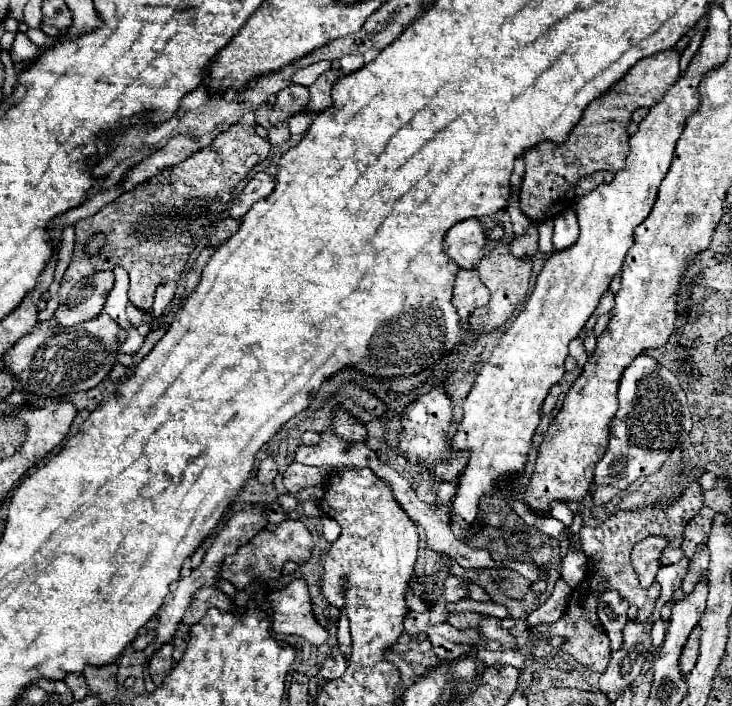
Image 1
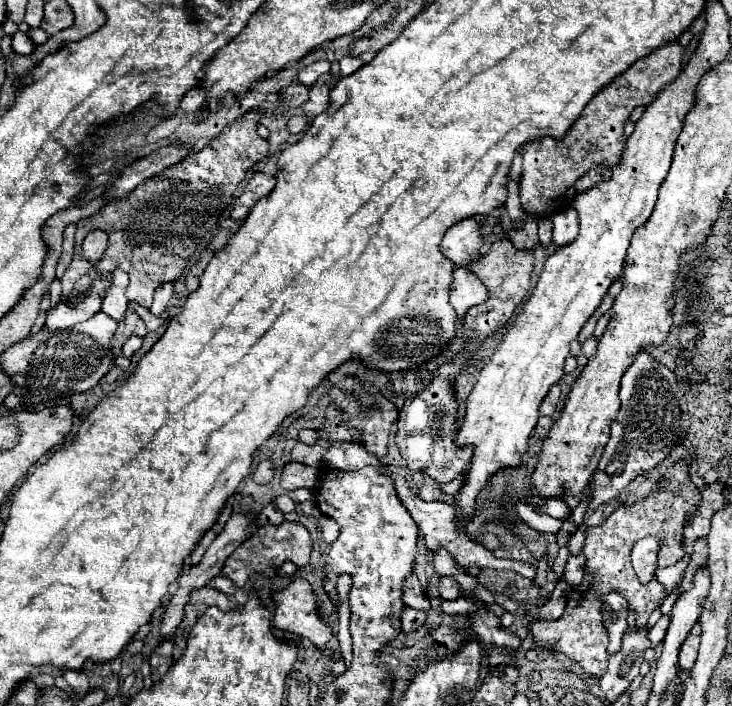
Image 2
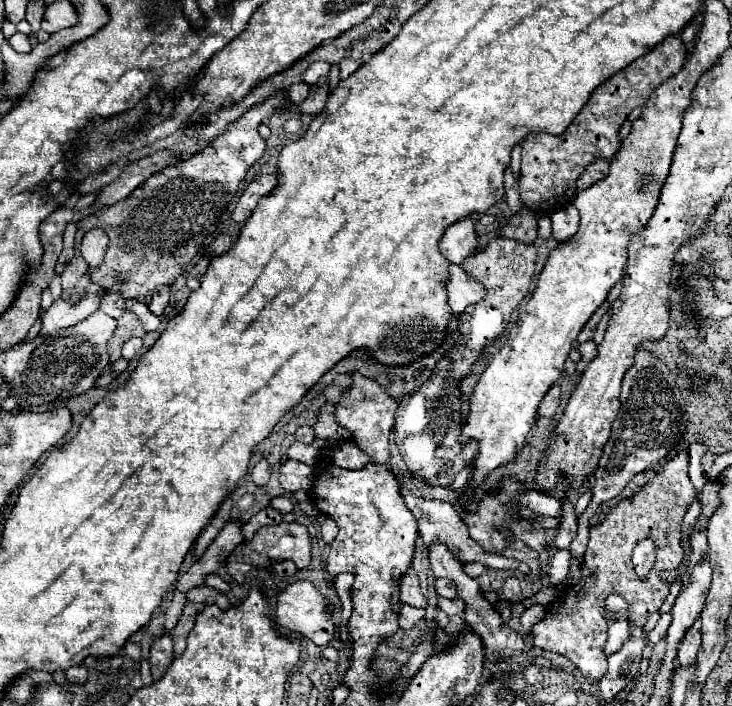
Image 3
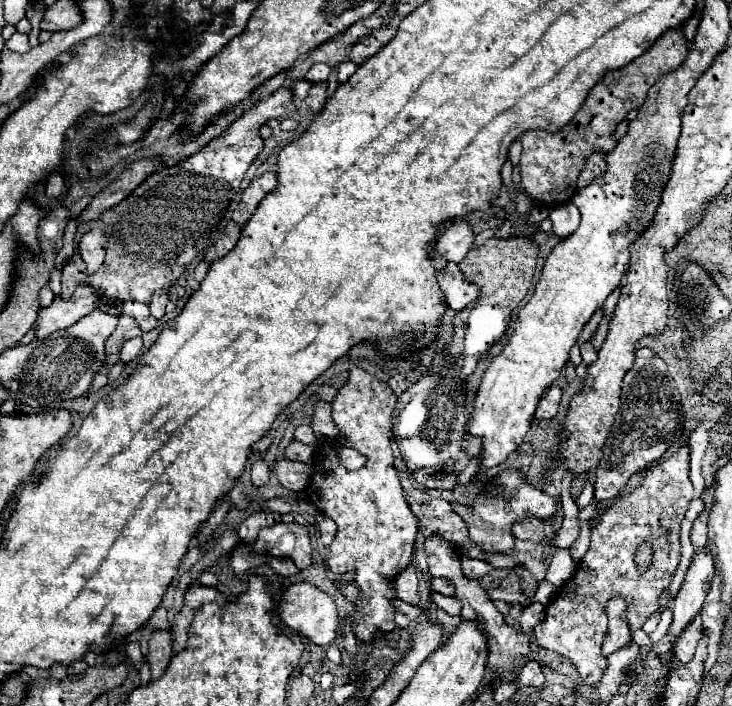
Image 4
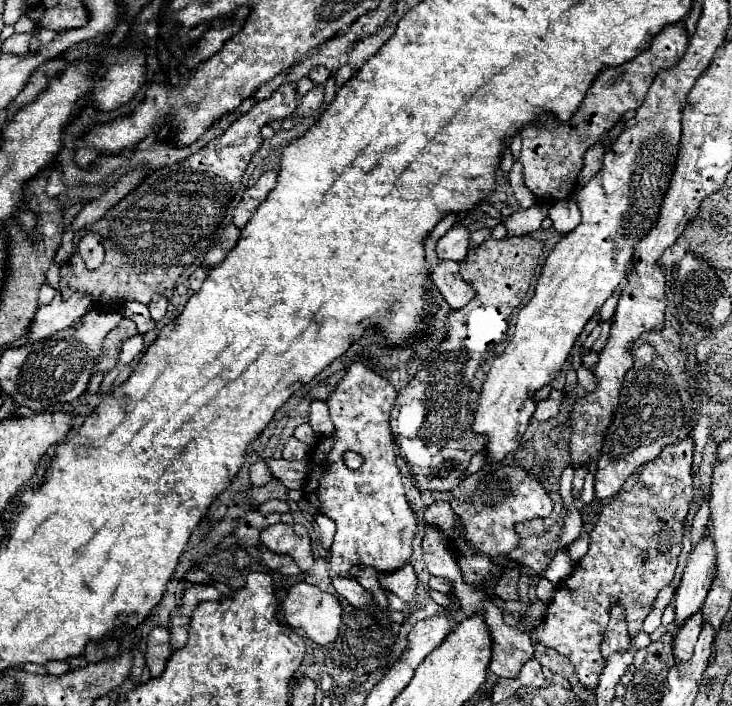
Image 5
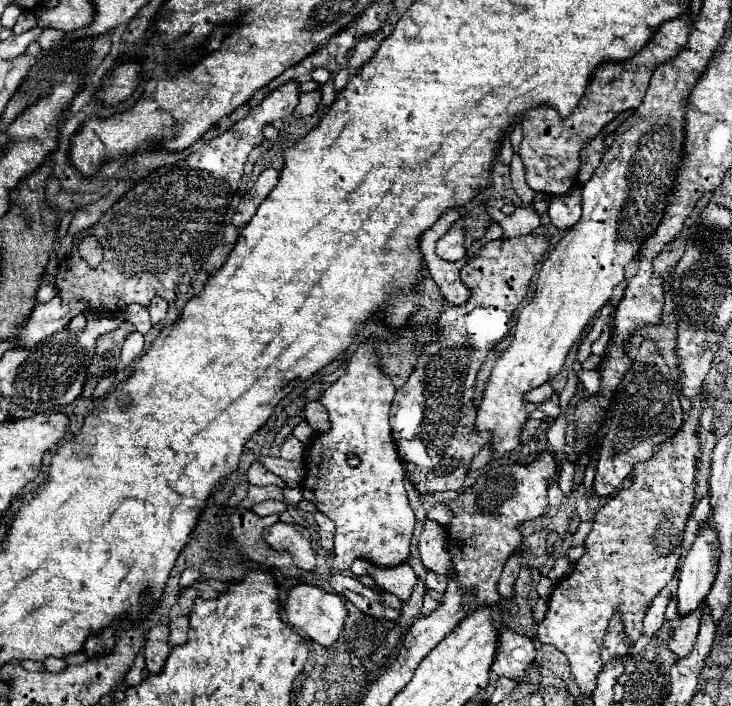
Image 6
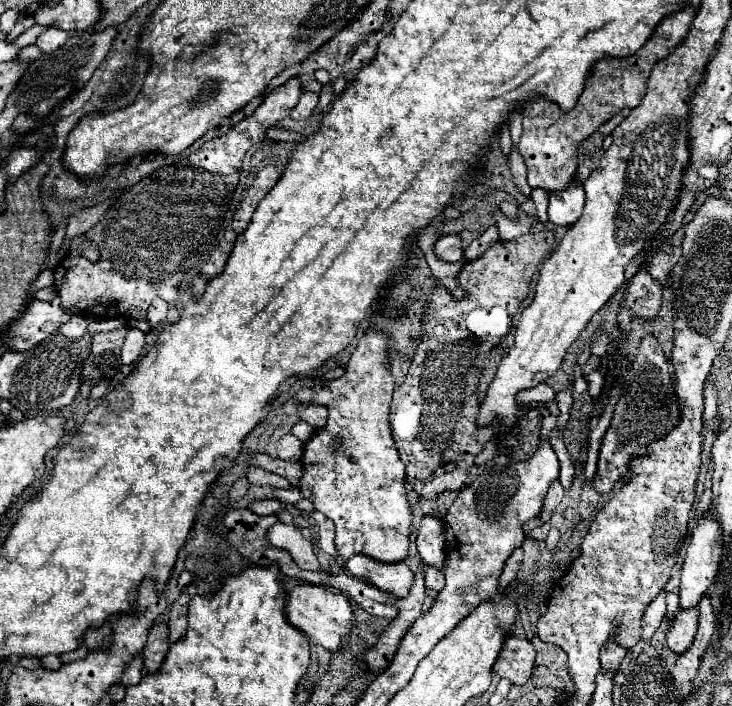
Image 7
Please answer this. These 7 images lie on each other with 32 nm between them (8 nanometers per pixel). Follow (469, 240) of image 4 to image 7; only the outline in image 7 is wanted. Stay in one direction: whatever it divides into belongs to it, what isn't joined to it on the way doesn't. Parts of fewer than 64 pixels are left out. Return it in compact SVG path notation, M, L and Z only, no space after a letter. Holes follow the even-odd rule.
M446 234L436 242L436 256L444 262L458 262L462 258L462 238L460 234Z

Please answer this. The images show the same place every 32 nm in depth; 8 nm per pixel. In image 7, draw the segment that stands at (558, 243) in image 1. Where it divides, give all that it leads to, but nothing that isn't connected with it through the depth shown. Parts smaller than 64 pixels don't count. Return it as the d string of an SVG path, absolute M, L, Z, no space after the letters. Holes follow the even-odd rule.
M572 180L572 184L564 192L552 192L550 194L550 206L548 216L550 222L556 226L572 226L584 208L584 190L578 180Z

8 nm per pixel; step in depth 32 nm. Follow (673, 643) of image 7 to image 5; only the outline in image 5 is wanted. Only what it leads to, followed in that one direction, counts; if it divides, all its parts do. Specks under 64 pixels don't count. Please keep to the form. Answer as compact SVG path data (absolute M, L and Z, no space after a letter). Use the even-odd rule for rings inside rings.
M698 612L696 616L692 616L692 620L688 620L688 624L684 624L684 628L680 628L680 632L676 634L676 640L672 642L674 656L678 660L684 660L686 662L686 660L692 658L696 640L700 636L700 630L702 630L702 616Z

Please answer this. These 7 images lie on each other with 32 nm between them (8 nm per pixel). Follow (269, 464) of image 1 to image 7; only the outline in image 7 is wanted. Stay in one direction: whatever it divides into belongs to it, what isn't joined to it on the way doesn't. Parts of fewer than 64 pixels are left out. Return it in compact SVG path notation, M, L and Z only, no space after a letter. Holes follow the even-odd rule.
M258 466L248 468L248 482L256 484L256 486L268 486L270 484L270 486L276 486L276 488L290 488L290 484L284 478L272 474L272 472L266 472Z

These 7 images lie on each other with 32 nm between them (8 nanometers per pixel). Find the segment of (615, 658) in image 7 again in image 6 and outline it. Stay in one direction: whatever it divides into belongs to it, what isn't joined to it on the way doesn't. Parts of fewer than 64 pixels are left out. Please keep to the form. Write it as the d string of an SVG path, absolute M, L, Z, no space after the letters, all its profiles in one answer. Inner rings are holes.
M614 614L614 618L610 620L610 628L604 636L604 642L602 642L602 648L600 648L600 654L602 654L602 660L608 662L612 658L620 658L624 654L630 652L630 644L624 640L624 622L618 614Z

